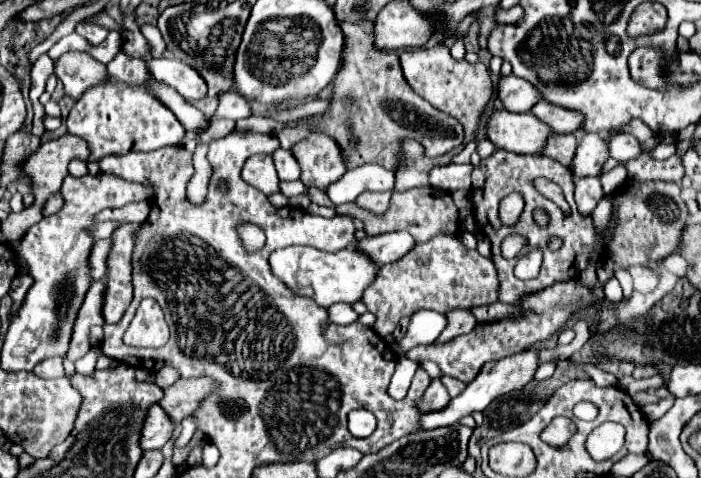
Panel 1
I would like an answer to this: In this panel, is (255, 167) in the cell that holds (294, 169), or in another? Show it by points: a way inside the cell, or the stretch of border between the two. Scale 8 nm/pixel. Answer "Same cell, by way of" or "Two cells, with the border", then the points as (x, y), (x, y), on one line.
Two cells, with the border (272, 155), (272, 158), (274, 159), (276, 172), (278, 173), (278, 176), (280, 177), (281, 181)

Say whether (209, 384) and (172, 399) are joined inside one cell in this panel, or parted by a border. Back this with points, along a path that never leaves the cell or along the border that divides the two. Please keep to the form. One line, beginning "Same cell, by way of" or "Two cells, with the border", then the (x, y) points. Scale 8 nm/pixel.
Same cell, by way of (191, 390)

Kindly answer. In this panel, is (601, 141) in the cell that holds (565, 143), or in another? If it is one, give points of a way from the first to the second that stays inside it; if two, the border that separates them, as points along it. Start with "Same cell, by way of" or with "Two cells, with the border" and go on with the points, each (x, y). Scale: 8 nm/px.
Two cells, with the border (571, 167), (579, 144), (579, 136)

